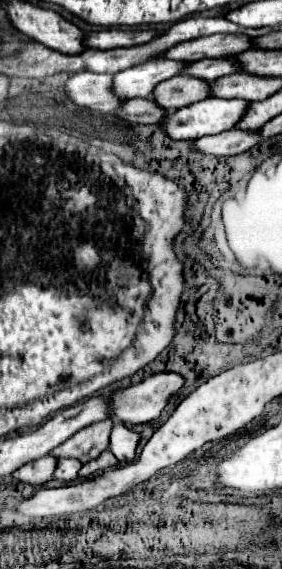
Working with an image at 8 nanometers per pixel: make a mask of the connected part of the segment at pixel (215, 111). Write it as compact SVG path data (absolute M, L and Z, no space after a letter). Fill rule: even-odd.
M208 97L198 103L168 111L162 119L164 135L172 141L188 141L232 129L246 111L248 101Z

